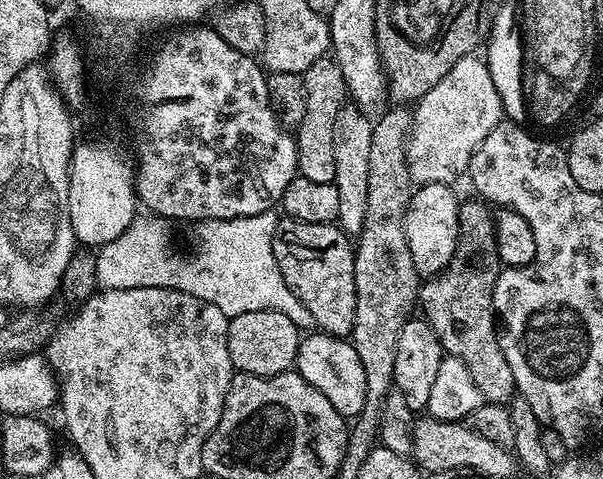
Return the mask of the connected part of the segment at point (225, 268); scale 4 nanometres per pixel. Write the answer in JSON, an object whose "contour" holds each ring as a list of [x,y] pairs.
{"contour":[[[275,210],[254,213],[254,217],[205,219],[197,222],[196,252],[189,259],[172,255],[168,244],[169,224],[160,217],[137,217],[114,241],[95,252],[97,281],[104,289],[138,289],[139,287],[170,287],[173,291],[190,293],[202,301],[210,301],[226,316],[247,311],[281,311],[301,329],[313,326],[310,309],[290,293],[282,281],[278,261],[274,261],[274,229],[278,222]]]}

